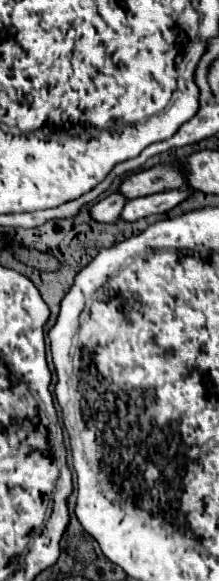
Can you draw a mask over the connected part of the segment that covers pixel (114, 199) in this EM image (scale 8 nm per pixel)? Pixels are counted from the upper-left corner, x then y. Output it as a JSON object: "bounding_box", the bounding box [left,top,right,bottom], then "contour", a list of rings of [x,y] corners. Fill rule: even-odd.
{"bounding_box":[90,192,126,222],"contour":[[[114,192],[90,208],[90,218],[94,222],[114,222],[120,218],[120,210],[124,208],[124,204],[126,204],[126,198]]]}

